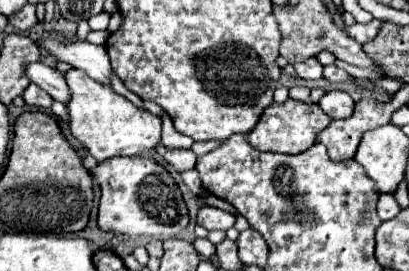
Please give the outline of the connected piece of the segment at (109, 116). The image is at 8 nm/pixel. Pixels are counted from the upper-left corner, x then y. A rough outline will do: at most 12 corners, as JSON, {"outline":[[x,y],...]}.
{"outline":[[70,69],[70,131],[104,161],[160,143],[162,119]]}

